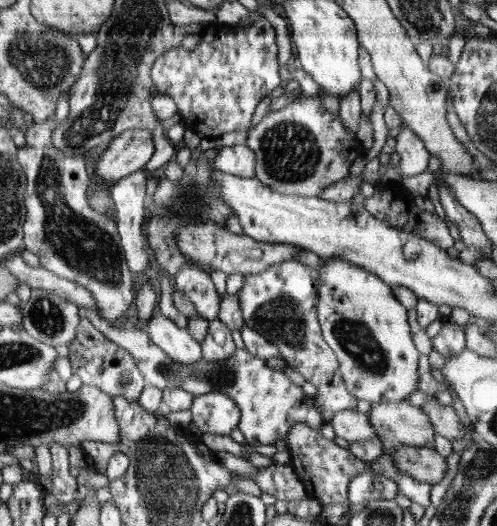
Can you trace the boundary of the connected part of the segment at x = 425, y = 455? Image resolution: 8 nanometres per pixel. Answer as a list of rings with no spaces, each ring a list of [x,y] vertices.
[[[397,445],[394,455],[399,474],[435,485],[447,473],[447,463],[434,447]]]

